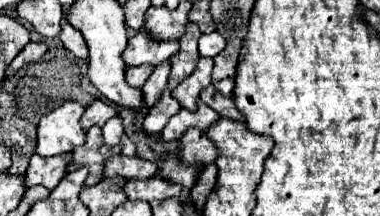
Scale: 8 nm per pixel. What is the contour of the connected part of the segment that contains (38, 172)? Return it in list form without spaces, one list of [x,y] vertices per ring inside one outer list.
[[[32,155],[28,171],[26,171],[26,187],[42,185],[46,189],[54,189],[62,177],[66,175],[68,157],[40,157]]]

